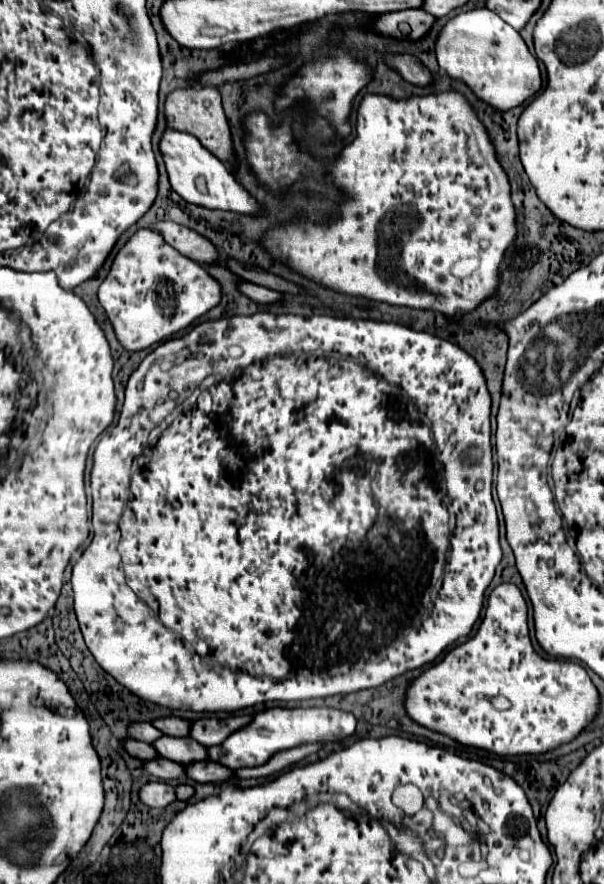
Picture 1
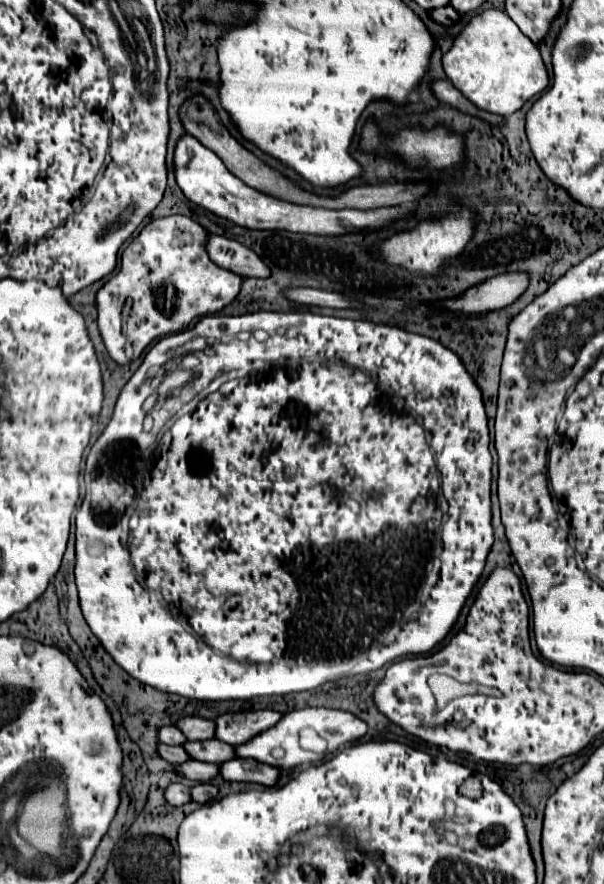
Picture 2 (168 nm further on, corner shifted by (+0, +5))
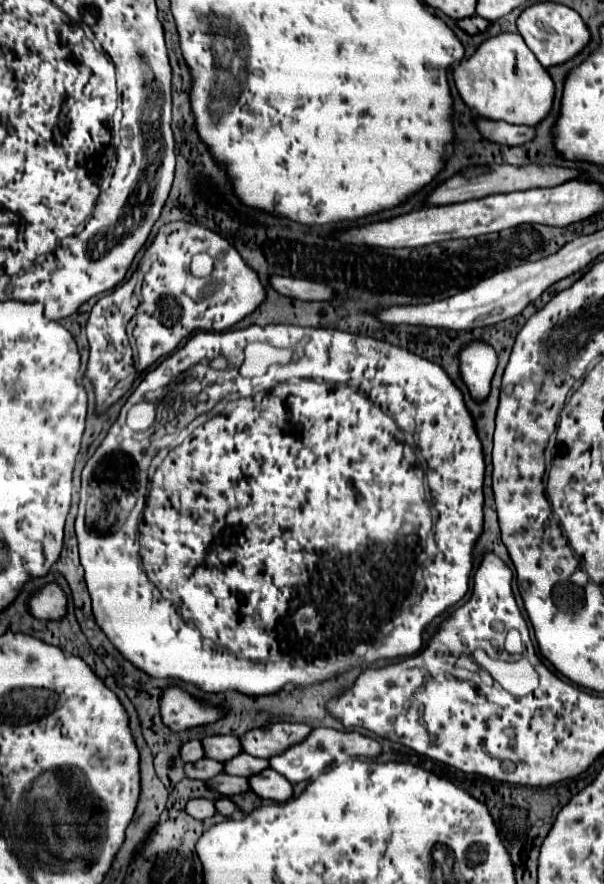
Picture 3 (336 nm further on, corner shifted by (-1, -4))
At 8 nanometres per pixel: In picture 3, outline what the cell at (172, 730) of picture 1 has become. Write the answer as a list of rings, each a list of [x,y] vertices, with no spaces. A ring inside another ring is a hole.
[[[216,734],[216,736],[204,738],[202,746],[204,746],[206,758],[218,760],[218,762],[226,762],[226,760],[230,760],[236,754],[242,752],[240,742],[238,742],[236,736],[220,736],[220,734]]]

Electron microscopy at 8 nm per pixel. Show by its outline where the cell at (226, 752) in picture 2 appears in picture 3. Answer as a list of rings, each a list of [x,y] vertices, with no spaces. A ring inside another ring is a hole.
[[[238,754],[232,758],[232,762],[224,762],[224,772],[232,776],[254,776],[260,774],[264,768],[268,768],[268,760],[264,758],[254,758],[250,754]]]

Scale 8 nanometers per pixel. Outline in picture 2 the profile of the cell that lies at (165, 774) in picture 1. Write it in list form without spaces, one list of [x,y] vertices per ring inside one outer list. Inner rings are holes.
[[[191,759],[191,761],[183,763],[183,765],[177,765],[175,769],[177,769],[179,775],[183,775],[183,777],[187,777],[191,781],[199,781],[199,783],[207,783],[213,777],[219,775],[219,765],[203,763],[203,761],[195,761],[195,759]]]

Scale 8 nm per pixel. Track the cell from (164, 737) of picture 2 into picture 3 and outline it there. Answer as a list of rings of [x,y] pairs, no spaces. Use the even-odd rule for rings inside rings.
[[[190,740],[186,744],[180,746],[180,756],[184,758],[184,762],[196,762],[200,758],[204,758],[204,752],[202,752],[202,744],[198,740]]]

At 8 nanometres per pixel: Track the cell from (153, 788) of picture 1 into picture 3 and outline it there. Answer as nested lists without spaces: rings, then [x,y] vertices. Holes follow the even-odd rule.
[[[192,798],[188,800],[188,806],[186,806],[188,814],[192,818],[198,818],[198,820],[204,820],[204,818],[210,818],[216,814],[214,806],[212,806],[212,800],[204,800],[204,798]]]

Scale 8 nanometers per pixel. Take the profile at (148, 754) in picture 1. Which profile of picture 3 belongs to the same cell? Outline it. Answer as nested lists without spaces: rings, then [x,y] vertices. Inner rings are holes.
[[[202,758],[198,762],[188,762],[184,772],[192,780],[208,780],[222,772],[222,764],[216,760],[210,760],[210,758]]]

